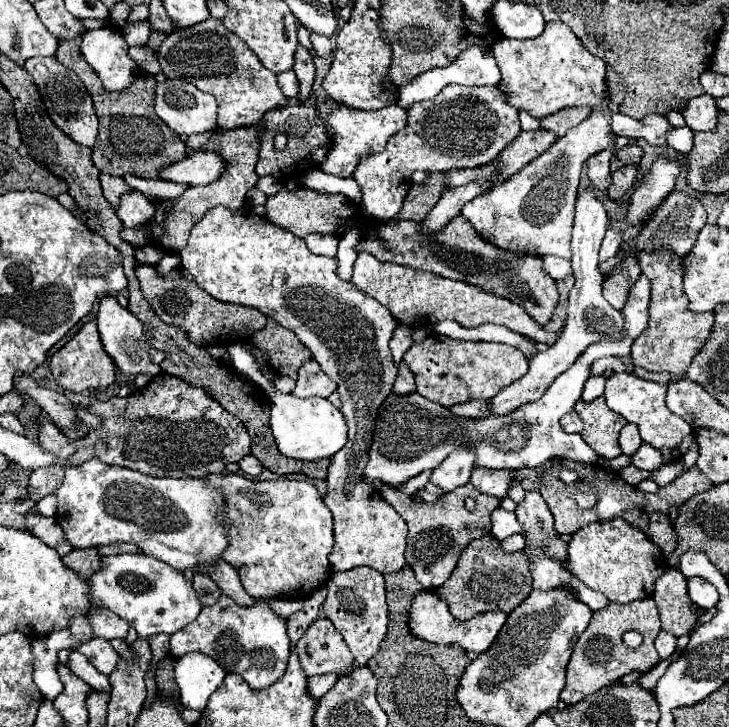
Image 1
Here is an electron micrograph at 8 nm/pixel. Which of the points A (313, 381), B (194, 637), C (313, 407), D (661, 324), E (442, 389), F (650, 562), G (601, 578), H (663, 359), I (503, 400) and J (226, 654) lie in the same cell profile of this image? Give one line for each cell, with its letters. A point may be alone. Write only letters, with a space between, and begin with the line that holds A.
A
B J
C
D H
E
F G
I

